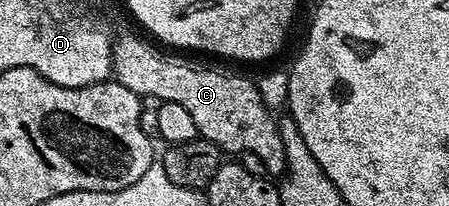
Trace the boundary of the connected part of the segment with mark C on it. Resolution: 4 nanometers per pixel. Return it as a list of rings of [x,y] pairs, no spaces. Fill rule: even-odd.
[[[142,37],[117,38],[112,73],[118,82],[137,97],[155,97],[158,103],[180,103],[180,107],[186,108],[188,115],[192,115],[196,122],[199,138],[211,141],[223,154],[255,152],[266,164],[266,172],[271,178],[278,179],[285,174],[286,148],[282,142],[281,128],[276,127],[276,121],[274,125],[275,114],[265,105],[253,80],[250,82],[238,73],[225,73],[210,65],[190,65],[186,58],[189,56],[163,51],[157,44]]]

